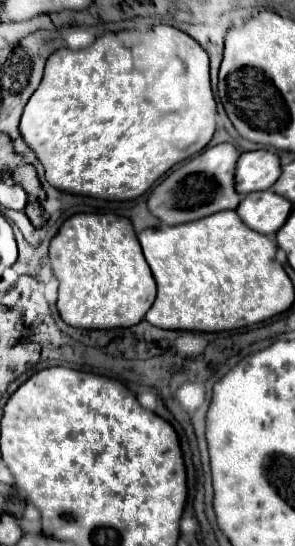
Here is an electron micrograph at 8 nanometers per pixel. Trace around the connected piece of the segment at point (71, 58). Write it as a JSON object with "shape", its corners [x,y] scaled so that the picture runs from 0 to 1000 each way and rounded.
{"shape":[[[546,44],[505,59],[349,62],[288,92],[180,95],[132,161],[78,201],[64,242],[125,282],[180,344],[356,366],[444,366],[505,348],[580,304],[681,278],[729,242],[729,216],[702,95],[627,59]]]}

